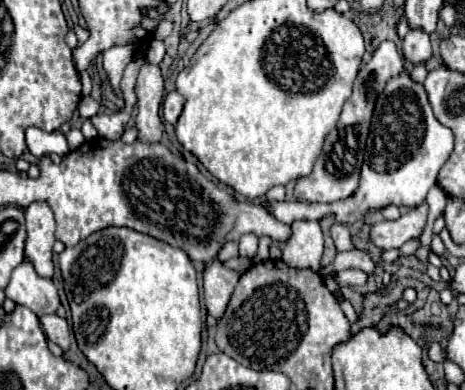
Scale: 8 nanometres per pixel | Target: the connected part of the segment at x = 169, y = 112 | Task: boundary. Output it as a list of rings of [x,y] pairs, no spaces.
[[[170,91],[170,93],[166,93],[166,97],[164,97],[164,105],[162,105],[164,119],[170,121],[170,123],[176,123],[176,119],[178,119],[180,113],[182,113],[182,107],[184,107],[184,97],[182,97],[178,91]]]

